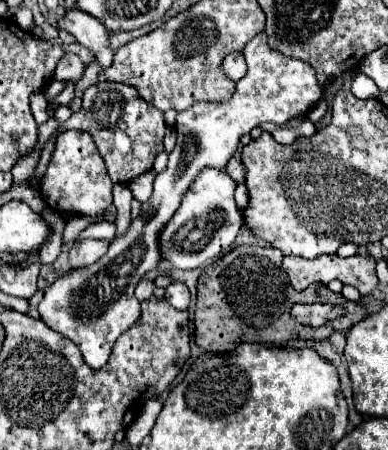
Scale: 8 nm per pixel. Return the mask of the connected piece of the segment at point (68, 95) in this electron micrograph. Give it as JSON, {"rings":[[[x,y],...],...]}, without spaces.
{"rings":[[[71,81],[65,82],[65,91],[62,91],[52,102],[52,108],[56,109],[59,106],[68,106],[74,98],[74,83]]]}

